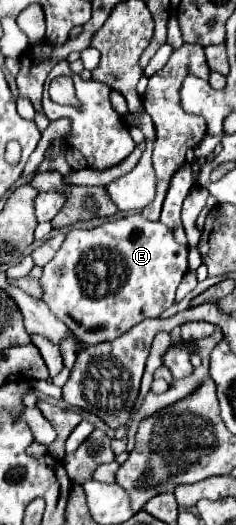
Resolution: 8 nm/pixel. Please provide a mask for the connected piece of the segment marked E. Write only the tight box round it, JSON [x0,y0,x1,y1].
[43,213,189,343]

